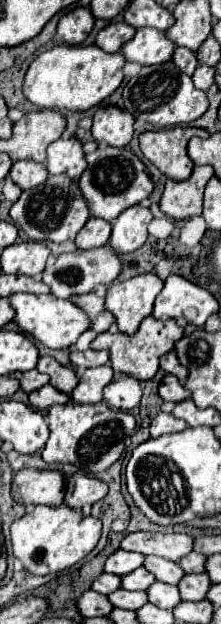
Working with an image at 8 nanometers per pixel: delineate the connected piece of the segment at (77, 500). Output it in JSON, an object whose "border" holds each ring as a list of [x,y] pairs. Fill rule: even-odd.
{"border":[[[76,472],[66,482],[66,498],[64,498],[64,502],[70,508],[80,510],[84,504],[94,504],[94,502],[102,500],[106,496],[106,492],[108,492],[106,482]]]}

